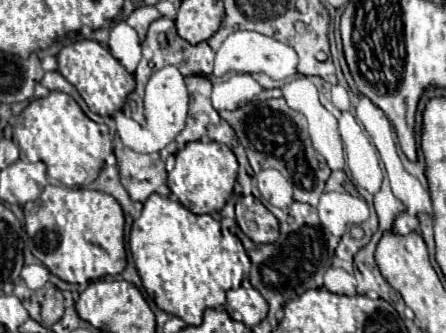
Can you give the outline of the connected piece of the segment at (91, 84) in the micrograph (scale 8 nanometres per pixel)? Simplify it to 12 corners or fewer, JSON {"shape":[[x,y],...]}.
{"shape":[[94,40],[60,50],[58,72],[100,116],[122,110],[134,76]]}

